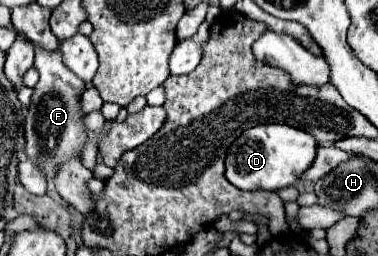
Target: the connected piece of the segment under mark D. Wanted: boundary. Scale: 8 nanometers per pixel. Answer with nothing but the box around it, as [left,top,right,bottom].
[225,124,317,190]

